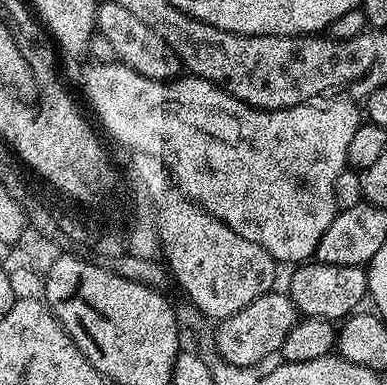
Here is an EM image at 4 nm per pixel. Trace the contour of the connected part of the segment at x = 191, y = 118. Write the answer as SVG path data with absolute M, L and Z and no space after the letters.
M90 62L87 65L87 68L82 72L82 88L86 91L86 96L90 99L90 104L94 107L99 122L106 127L106 132L112 139L119 140L124 147L130 148L129 150L134 152L152 154L152 158L160 158L160 162L164 162L164 166L170 172L170 177L178 185L178 189L189 200L195 200L205 212L212 214L232 230L236 230L236 234L240 234L240 238L248 238L248 242L257 242L261 248L268 250L268 254L274 257L275 261L306 262L317 253L320 238L324 238L324 230L328 230L328 226L332 226L334 217L340 211L334 201L334 183L336 178L340 178L342 172L347 171L348 145L350 145L352 134L356 134L360 123L360 108L359 105L358 108L354 105L357 103L353 99L326 98L321 102L301 104L284 110L264 110L240 102L240 98L228 94L222 88L217 88L212 82L201 80L199 76L186 74L181 78L153 80L138 74L136 70L132 70L119 62L113 64Z

